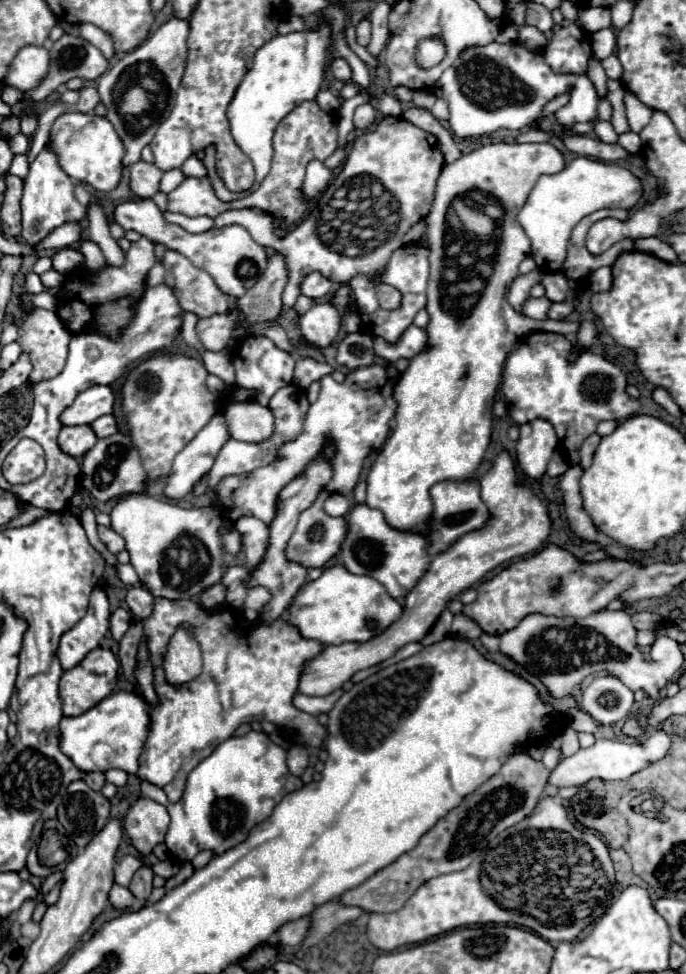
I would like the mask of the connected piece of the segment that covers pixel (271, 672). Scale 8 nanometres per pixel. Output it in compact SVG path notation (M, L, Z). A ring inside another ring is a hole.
M155 598L153 614L143 622L137 620L121 638L119 662L129 680L135 682L135 652L139 640L147 634L151 660L155 666L155 692L159 694L159 706L151 708L151 732L139 756L139 778L149 780L151 784L165 786L169 784L181 764L195 752L207 746L219 744L233 736L233 732L251 720L267 720L279 728L291 730L291 738L297 744L321 746L321 732L325 726L307 712L301 712L293 706L293 696L299 688L299 676L303 674L303 664L323 650L323 644L317 640L305 640L289 624L287 612L273 626L255 626L247 620L237 620L221 612L205 612L193 600L167 600ZM179 624L191 624L195 628L195 638L201 644L203 652L203 672L199 678L173 686L163 676L163 654L169 638L173 636Z

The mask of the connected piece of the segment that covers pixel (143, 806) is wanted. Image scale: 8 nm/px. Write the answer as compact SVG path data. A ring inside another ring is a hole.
M137 798L125 814L125 832L141 854L149 854L155 844L163 842L169 814L165 806L151 798Z

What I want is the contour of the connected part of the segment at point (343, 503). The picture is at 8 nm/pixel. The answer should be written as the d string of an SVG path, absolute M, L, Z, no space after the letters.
M331 494L325 502L325 512L329 516L345 516L351 510L351 500L343 494Z

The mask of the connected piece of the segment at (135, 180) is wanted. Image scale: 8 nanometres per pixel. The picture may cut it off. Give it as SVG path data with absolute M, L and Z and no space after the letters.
M139 160L137 164L133 164L129 168L129 172L131 172L129 186L139 198L153 198L153 194L159 192L159 182L163 178L163 172L159 172L159 168L155 168L155 164Z

